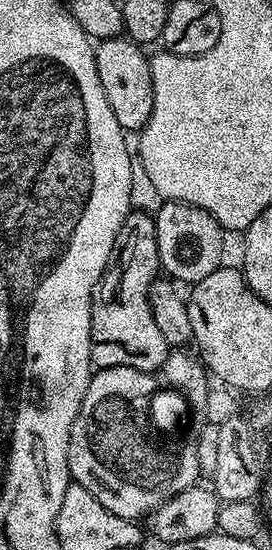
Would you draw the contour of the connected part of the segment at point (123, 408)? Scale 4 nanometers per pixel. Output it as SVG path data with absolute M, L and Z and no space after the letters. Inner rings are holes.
M102 367L90 378L83 405L79 405L69 438L69 478L79 484L103 509L124 519L144 520L152 516L171 497L194 486L199 475L196 470L173 467L173 459L157 444L150 422L149 403L159 390L159 379L152 371L127 369L126 367Z

